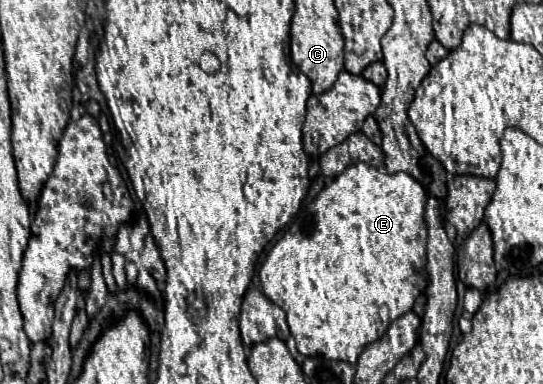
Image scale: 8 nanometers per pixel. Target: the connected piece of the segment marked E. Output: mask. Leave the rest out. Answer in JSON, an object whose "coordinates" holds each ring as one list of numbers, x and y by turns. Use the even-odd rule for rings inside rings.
{"coordinates":[[356,162,296,214,262,264,260,284,266,298,286,312,290,332,302,356,318,354,326,360,356,364,364,346,378,342,392,320,412,310,420,294,420,286,414,280,428,282,426,200,426,190,410,174,386,174,364,162]]}

